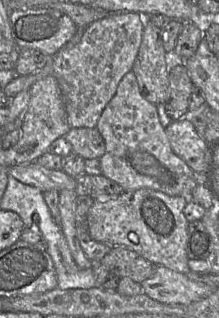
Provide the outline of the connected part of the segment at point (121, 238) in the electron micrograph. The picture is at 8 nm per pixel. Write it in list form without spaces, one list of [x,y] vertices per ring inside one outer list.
[[[141,188],[123,191],[116,198],[96,199],[88,212],[88,232],[97,242],[131,249],[154,265],[188,275],[188,220],[184,216],[187,196],[169,196]]]

